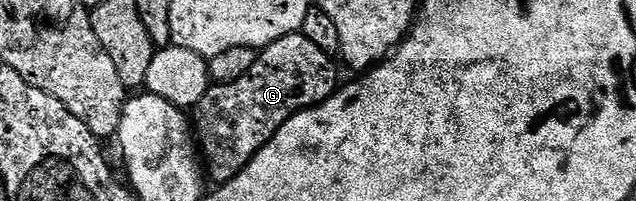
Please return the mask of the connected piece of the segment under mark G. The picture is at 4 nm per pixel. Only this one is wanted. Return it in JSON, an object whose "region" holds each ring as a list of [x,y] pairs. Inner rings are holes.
{"region":[[[302,33],[287,35],[270,46],[263,48],[262,54],[250,73],[242,77],[242,81],[222,83],[209,86],[206,97],[194,108],[194,135],[198,140],[199,150],[202,152],[202,163],[206,168],[206,175],[213,184],[229,183],[246,165],[260,152],[265,145],[300,111],[310,107],[317,107],[325,103],[338,89],[336,83],[336,67],[333,56],[322,53],[314,41],[310,41]]]}

